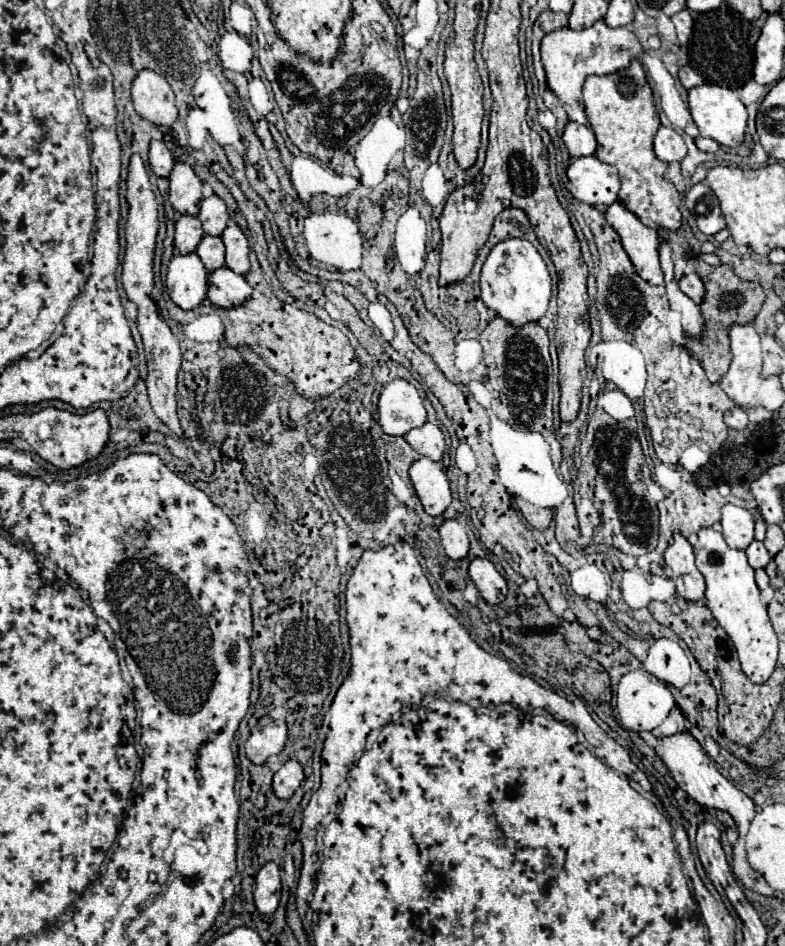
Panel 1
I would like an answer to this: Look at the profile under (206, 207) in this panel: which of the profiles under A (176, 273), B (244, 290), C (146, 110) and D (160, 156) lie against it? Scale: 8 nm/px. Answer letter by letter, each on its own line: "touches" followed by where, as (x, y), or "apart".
A: apart
B: apart
C: apart
D: apart

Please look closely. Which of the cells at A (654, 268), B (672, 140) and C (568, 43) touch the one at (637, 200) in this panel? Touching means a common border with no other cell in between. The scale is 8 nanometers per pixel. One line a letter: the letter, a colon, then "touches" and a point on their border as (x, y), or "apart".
A: touches (637, 217)
B: touches (653, 148)
C: touches (599, 75)

